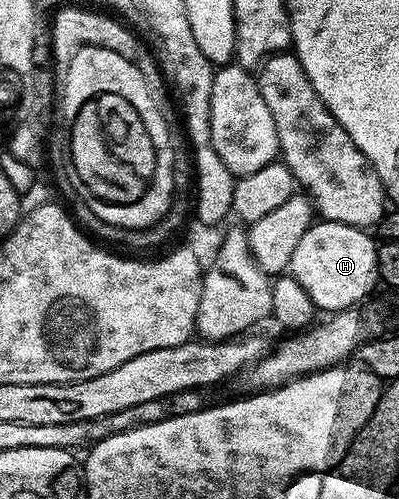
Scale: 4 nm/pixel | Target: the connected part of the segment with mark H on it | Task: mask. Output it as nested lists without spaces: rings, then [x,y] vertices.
[[[319,220],[307,229],[305,236],[301,236],[297,249],[293,251],[289,274],[297,280],[297,284],[301,284],[301,288],[305,288],[305,292],[309,292],[309,300],[313,300],[316,311],[338,312],[358,307],[358,302],[369,297],[375,286],[380,285],[377,272],[377,242],[367,234],[370,233],[366,229],[357,226]]]

